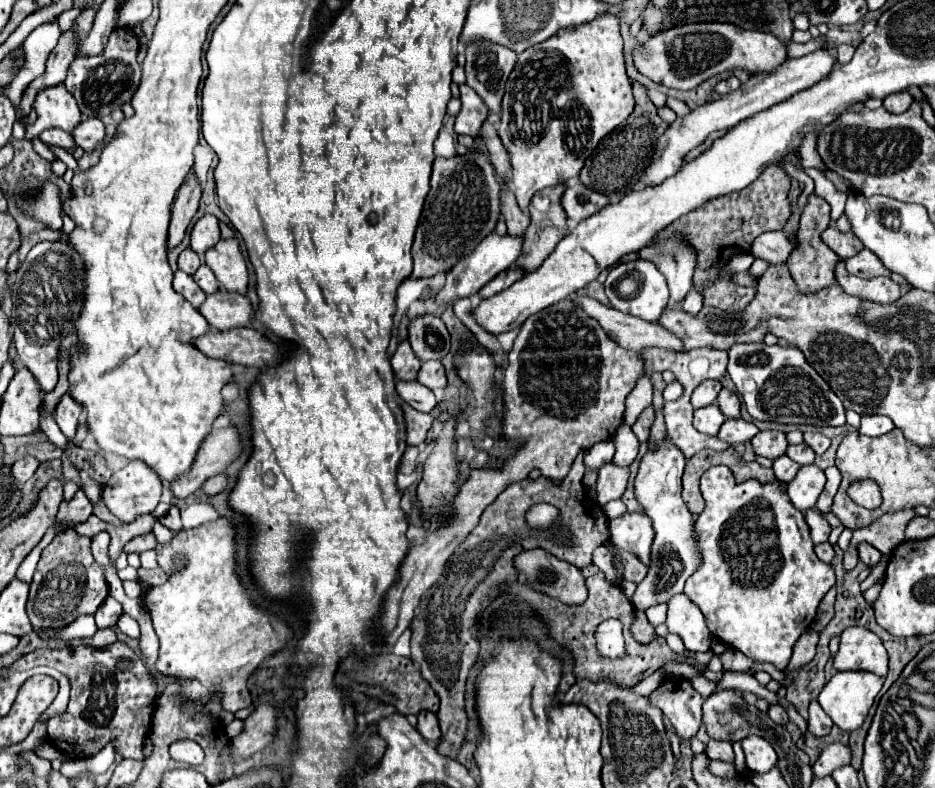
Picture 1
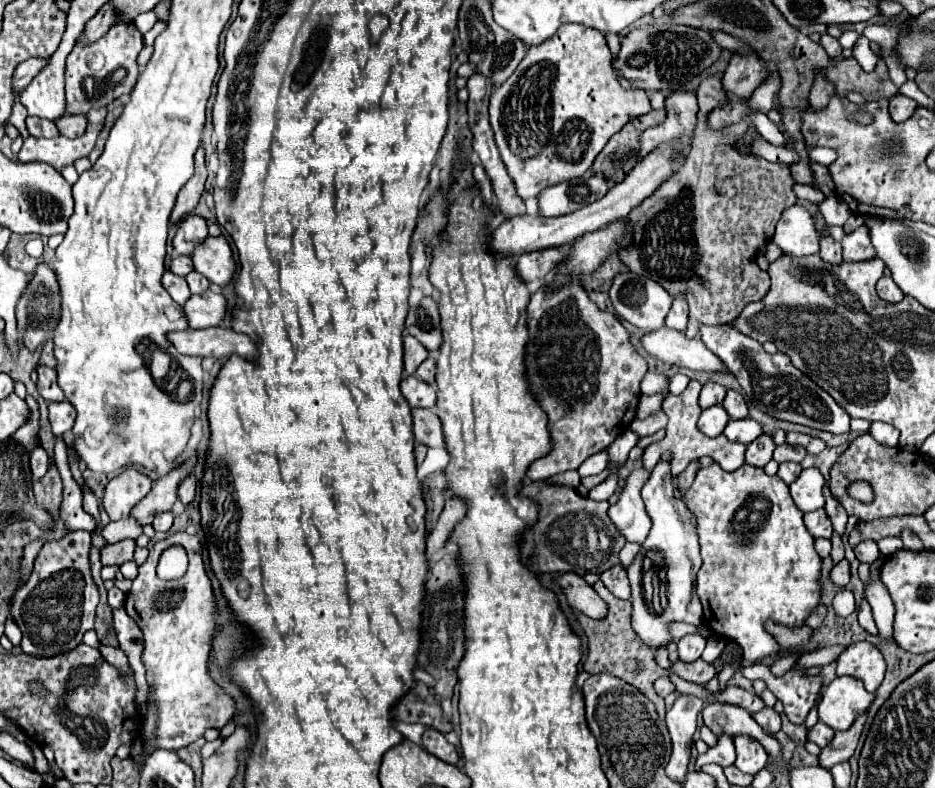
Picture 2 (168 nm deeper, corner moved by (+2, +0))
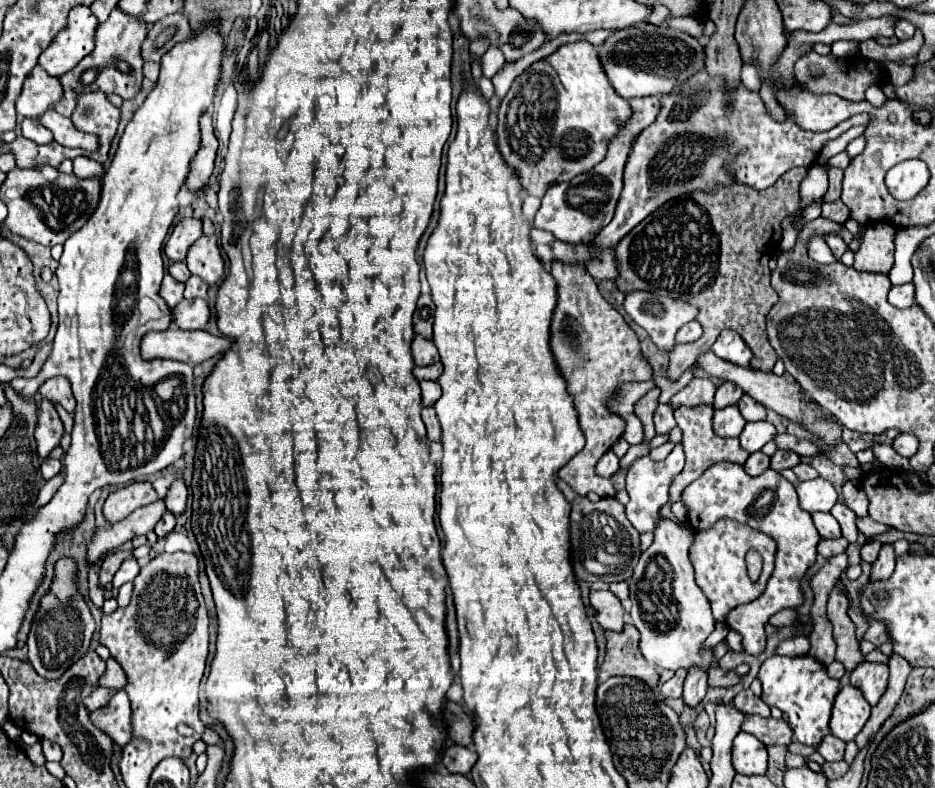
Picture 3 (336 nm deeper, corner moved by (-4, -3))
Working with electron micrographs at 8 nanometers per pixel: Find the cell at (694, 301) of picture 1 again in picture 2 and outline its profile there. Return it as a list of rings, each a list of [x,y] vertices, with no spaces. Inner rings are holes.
[[[702,326],[700,338],[730,368],[730,372],[738,378],[748,402],[758,410],[778,420],[802,424],[816,430],[826,430],[832,434],[850,432],[850,416],[834,402],[834,398],[828,392],[824,392],[818,384],[814,384],[808,376],[794,368],[786,354],[766,354],[760,342],[752,340],[750,336],[744,336],[732,326]]]

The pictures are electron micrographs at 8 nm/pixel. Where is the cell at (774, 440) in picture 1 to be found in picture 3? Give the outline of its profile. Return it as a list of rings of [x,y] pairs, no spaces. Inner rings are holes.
[[[762,451],[752,453],[752,455],[748,457],[748,461],[744,463],[746,473],[748,473],[748,475],[752,475],[752,477],[754,477],[754,475],[764,473],[768,467],[770,467],[770,457],[768,457],[768,455],[764,455]]]

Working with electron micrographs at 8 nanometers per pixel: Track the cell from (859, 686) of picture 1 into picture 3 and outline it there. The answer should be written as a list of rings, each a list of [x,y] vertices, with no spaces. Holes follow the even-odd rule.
[[[846,685],[836,695],[832,717],[830,717],[830,731],[842,741],[852,741],[856,733],[864,727],[870,717],[870,705],[864,699],[858,687]]]

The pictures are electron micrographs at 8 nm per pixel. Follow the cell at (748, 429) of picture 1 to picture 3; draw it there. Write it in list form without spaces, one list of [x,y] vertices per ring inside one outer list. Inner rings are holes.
[[[756,421],[756,423],[746,423],[742,433],[740,433],[740,447],[746,449],[748,453],[760,451],[770,439],[774,439],[776,429],[768,421]]]

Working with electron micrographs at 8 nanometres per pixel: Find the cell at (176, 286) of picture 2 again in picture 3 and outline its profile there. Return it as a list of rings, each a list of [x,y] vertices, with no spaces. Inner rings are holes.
[[[164,275],[164,281],[162,281],[162,289],[160,289],[160,295],[166,299],[168,307],[176,307],[182,299],[184,299],[184,283],[176,281],[172,275]]]

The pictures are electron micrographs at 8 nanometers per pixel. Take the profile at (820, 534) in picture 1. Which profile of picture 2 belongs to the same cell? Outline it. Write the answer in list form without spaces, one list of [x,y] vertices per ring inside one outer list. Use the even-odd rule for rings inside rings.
[[[822,508],[804,514],[804,524],[814,538],[830,538],[834,532],[830,528],[830,518],[826,516],[826,512]]]

